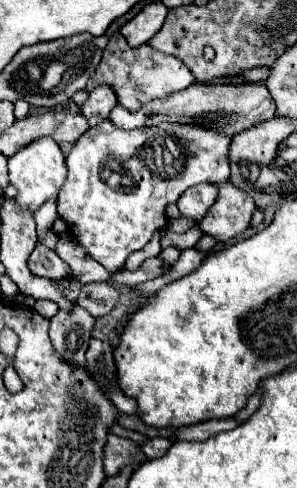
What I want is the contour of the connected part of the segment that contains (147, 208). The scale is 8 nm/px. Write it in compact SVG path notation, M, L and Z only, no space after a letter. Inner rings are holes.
M163 122L155 128L137 128L129 132L119 130L111 124L93 126L75 142L65 160L69 174L57 198L57 212L65 220L81 248L103 268L107 268L109 272L117 272L123 268L129 254L141 250L151 240L155 230L167 226L167 204L177 202L177 198L195 184L219 184L229 180L229 144L231 136L215 132L203 124Z

